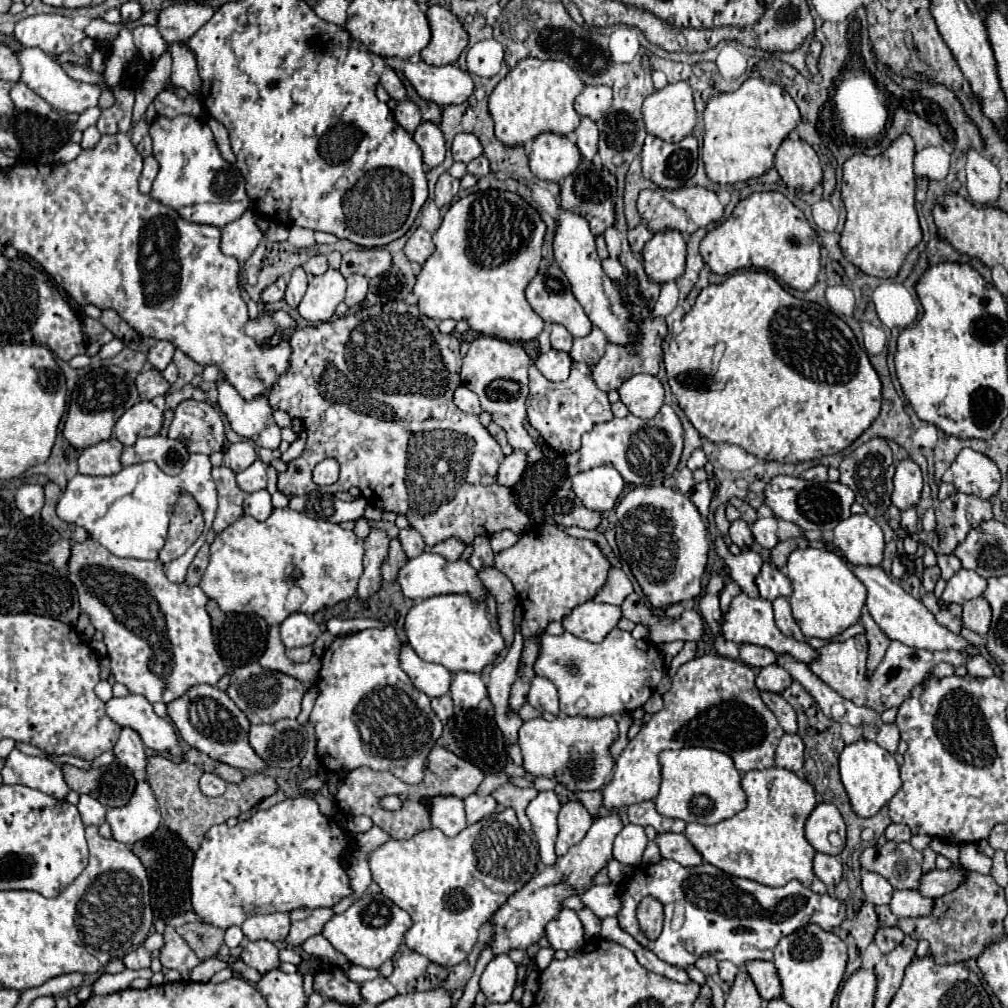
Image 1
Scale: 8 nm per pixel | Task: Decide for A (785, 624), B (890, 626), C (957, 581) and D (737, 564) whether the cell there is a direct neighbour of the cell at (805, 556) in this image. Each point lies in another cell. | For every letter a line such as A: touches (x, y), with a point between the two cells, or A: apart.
A: touches (795, 619)
B: touches (861, 582)
C: apart
D: apart

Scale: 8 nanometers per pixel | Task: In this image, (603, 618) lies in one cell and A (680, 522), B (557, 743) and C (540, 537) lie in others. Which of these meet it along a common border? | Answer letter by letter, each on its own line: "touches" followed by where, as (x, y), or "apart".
A: apart
B: apart
C: touches (576, 606)

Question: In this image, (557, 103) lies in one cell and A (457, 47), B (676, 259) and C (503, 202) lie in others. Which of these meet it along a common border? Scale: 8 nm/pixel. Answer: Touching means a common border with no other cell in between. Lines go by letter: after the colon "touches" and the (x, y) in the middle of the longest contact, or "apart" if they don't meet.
A: apart
B: apart
C: apart

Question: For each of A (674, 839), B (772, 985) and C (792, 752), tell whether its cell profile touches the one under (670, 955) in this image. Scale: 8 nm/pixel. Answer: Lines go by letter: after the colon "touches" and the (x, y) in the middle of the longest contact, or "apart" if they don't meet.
A: touches (681, 864)
B: touches (754, 960)
C: apart

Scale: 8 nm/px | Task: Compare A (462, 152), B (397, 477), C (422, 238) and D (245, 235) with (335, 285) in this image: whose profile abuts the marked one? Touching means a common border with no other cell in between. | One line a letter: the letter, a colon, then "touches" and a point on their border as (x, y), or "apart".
A: apart
B: touches (322, 322)
C: apart
D: apart

